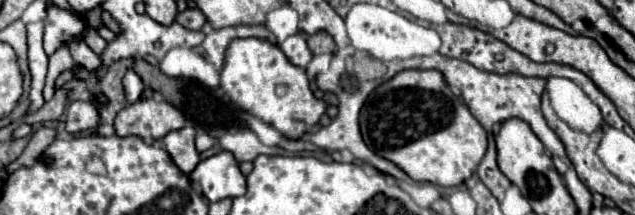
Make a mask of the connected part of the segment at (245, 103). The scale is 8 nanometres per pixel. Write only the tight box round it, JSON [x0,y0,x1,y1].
[220,38,326,140]

